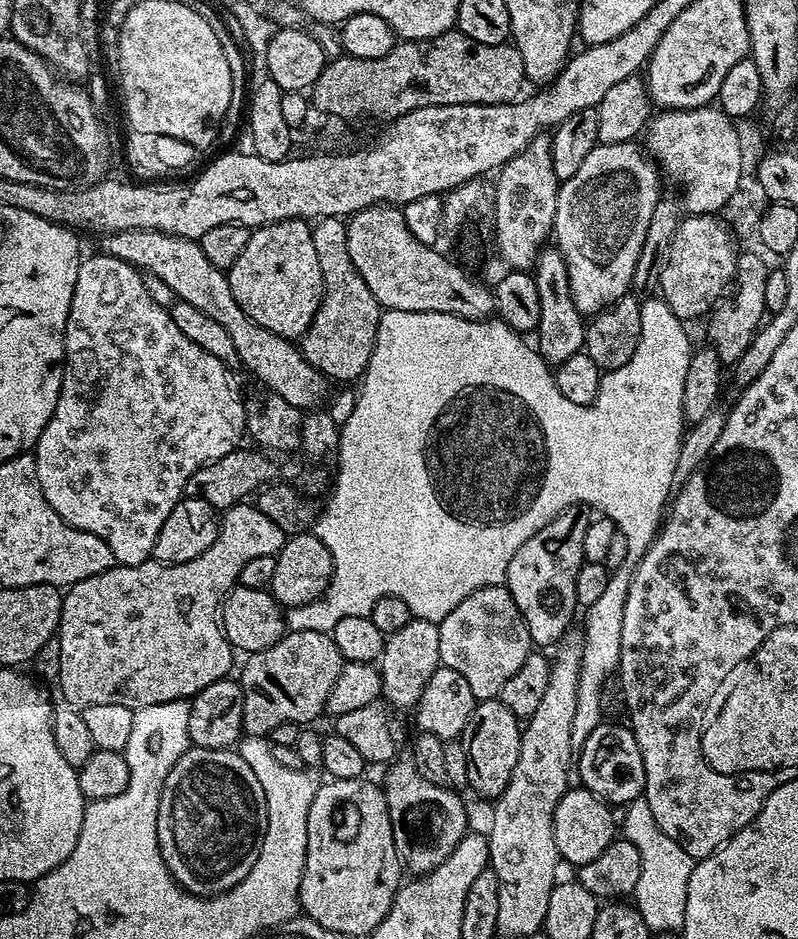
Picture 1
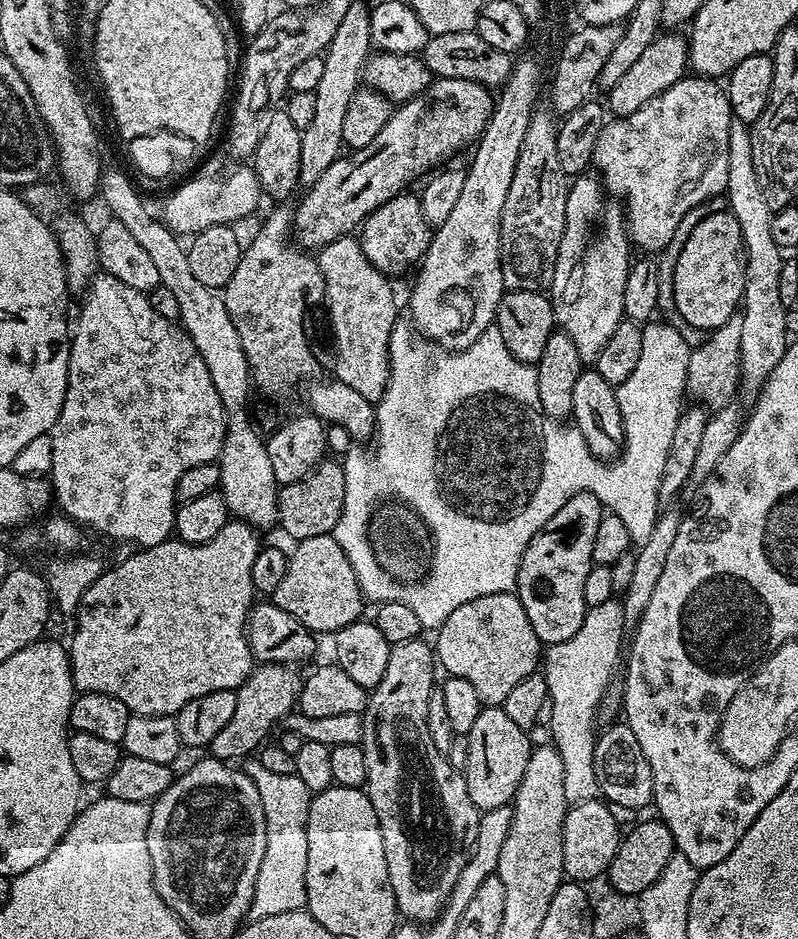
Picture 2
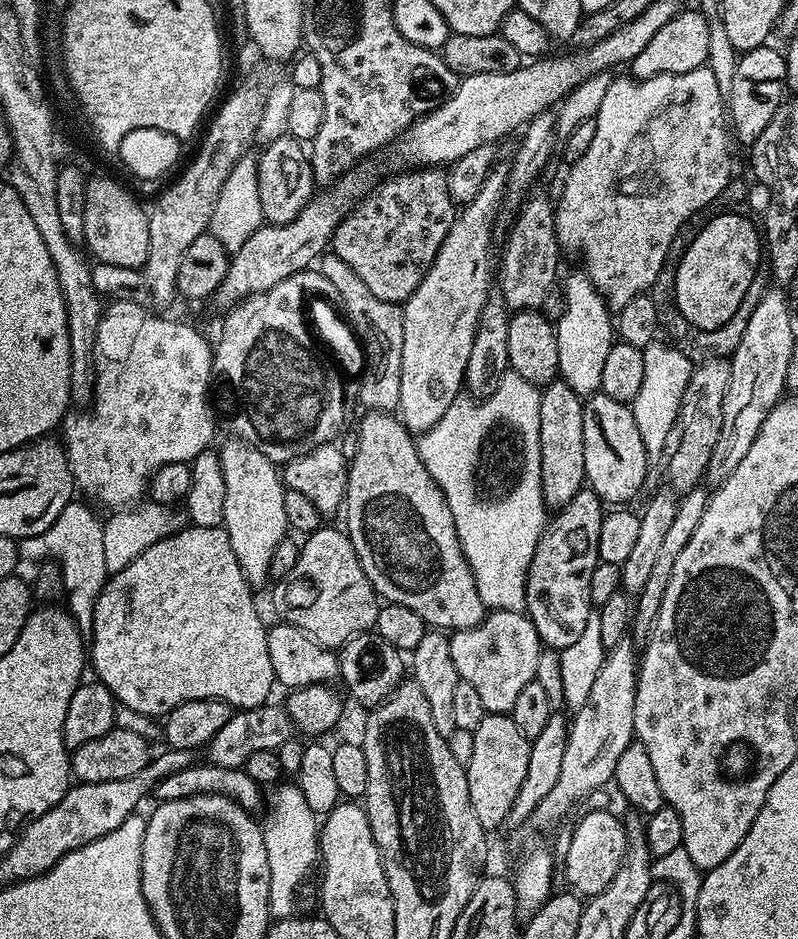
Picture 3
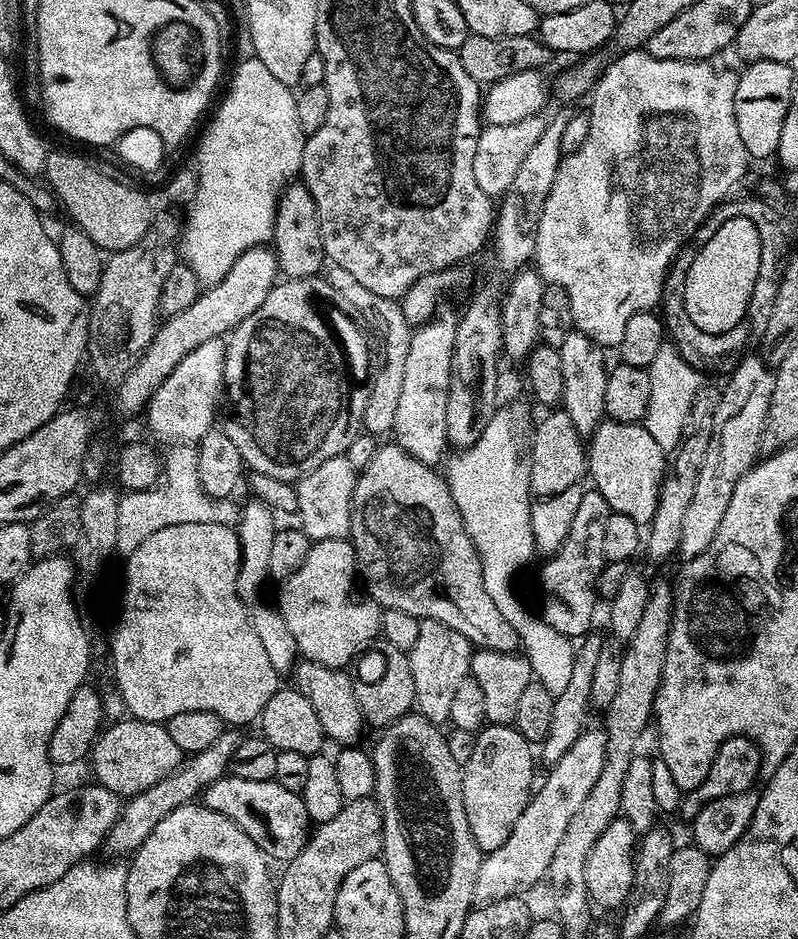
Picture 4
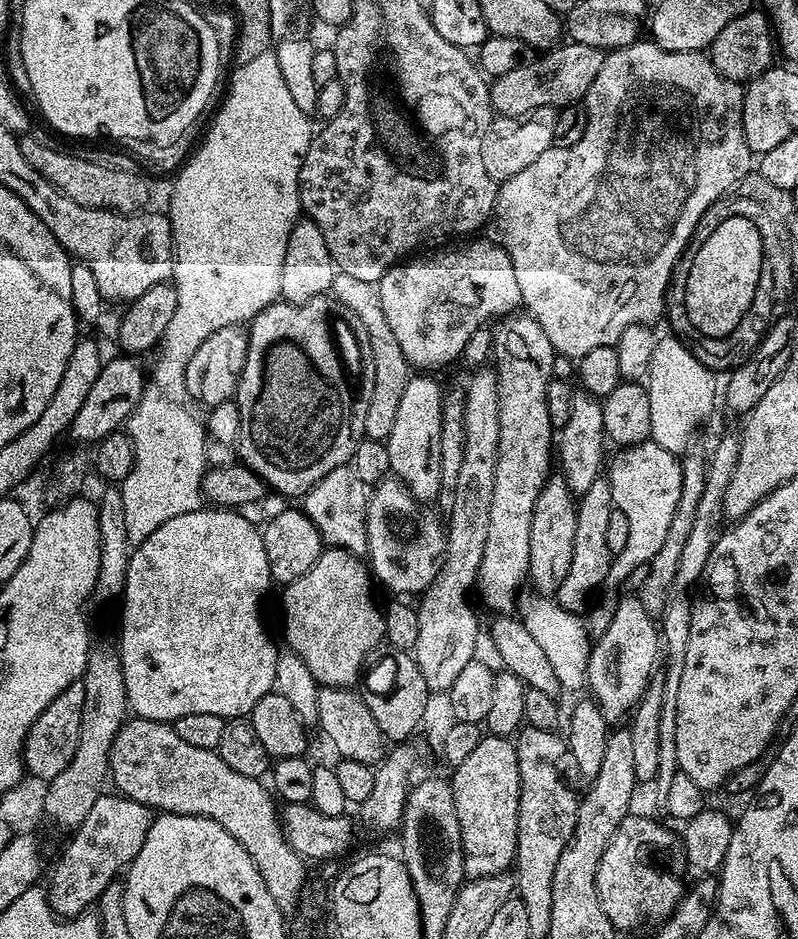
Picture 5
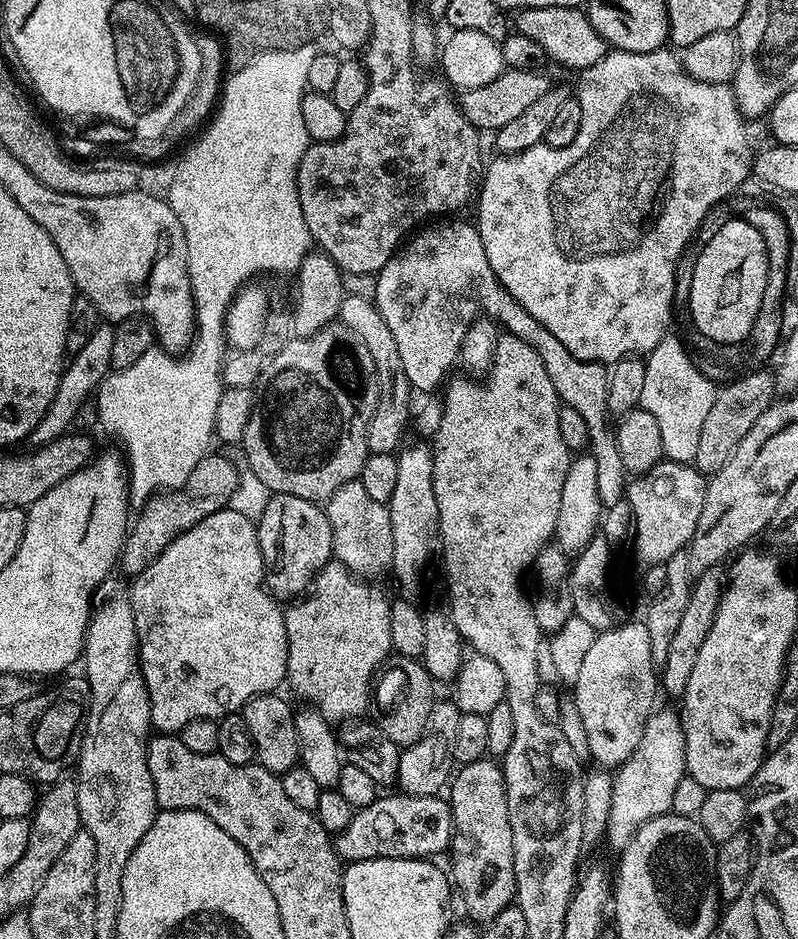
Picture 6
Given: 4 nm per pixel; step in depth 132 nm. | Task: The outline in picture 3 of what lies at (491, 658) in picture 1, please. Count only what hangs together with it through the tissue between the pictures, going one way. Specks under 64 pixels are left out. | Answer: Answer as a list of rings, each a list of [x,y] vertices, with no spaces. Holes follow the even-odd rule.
[[[514,610],[489,611],[478,626],[452,632],[448,645],[450,658],[454,658],[454,670],[458,670],[461,680],[474,686],[488,714],[512,713],[518,694],[536,678],[542,651],[534,622],[524,612]]]

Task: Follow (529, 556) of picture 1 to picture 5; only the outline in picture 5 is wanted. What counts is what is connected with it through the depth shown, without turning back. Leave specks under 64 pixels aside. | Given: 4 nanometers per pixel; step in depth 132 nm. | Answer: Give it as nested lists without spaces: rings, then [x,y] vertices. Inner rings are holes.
[[[607,478],[595,480],[590,490],[586,490],[586,494],[578,497],[576,506],[578,530],[574,530],[574,558],[570,558],[570,566],[566,574],[559,577],[560,589],[554,592],[556,603],[567,612],[583,613],[589,607],[594,593],[603,585],[606,574],[610,570],[614,553],[606,543],[606,526],[613,511],[610,482]]]

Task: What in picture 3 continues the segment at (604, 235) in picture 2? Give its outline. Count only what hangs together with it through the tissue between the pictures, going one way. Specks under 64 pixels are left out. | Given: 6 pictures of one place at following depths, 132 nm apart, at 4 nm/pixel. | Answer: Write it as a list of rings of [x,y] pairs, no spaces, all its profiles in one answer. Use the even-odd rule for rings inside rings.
[[[577,270],[565,278],[564,309],[554,327],[558,338],[559,379],[566,381],[570,390],[577,392],[581,398],[600,391],[606,354],[610,354],[614,343],[614,316],[587,272]]]

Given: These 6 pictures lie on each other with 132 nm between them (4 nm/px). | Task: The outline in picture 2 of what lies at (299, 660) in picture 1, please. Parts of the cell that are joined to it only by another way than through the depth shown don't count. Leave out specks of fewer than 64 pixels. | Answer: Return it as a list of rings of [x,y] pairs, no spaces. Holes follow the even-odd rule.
[[[261,663],[259,666],[253,667],[252,673],[246,678],[243,686],[235,689],[236,709],[234,710],[234,718],[230,718],[230,722],[226,722],[225,728],[207,746],[211,759],[240,762],[251,757],[265,743],[270,730],[279,721],[281,723],[293,711],[297,703],[302,676],[301,673],[298,674],[296,671],[297,669],[290,664]]]

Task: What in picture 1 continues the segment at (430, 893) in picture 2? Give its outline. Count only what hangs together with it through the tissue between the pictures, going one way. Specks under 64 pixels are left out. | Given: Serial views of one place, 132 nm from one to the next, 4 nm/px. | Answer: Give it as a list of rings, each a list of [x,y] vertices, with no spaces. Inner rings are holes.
[[[413,618],[410,622],[406,622],[406,626],[402,626],[402,630],[385,639],[384,653],[380,655],[378,667],[384,683],[383,699],[393,709],[394,707],[415,709],[422,698],[422,690],[426,690],[426,682],[430,682],[436,669],[441,667],[438,654],[439,629],[439,624]],[[411,759],[399,760],[387,765],[388,773],[382,779],[394,846],[407,871],[409,868],[412,874],[423,874],[434,870],[434,866],[442,866],[464,833],[469,831],[464,809],[466,800],[459,791],[442,784],[426,782]]]

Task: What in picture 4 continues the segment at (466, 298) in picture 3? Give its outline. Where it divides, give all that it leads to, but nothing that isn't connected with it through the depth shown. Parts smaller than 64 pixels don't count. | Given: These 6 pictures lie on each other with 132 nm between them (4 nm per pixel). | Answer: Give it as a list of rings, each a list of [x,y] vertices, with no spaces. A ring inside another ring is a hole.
[[[441,311],[435,318],[419,325],[412,333],[406,371],[402,373],[402,394],[398,397],[398,414],[394,418],[395,443],[418,462],[439,465],[449,447],[446,432],[446,404],[450,395],[451,356],[455,344],[457,313]]]

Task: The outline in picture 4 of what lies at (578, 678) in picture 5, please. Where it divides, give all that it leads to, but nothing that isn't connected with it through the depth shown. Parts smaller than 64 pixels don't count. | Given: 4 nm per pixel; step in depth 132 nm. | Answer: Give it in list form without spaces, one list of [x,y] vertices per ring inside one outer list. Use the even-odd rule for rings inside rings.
[[[512,404],[509,408],[497,407],[489,424],[469,448],[457,451],[452,461],[449,459],[446,479],[450,494],[462,514],[462,522],[474,542],[484,569],[484,589],[490,594],[494,606],[518,634],[522,654],[530,662],[535,680],[542,682],[552,696],[562,694],[570,683],[570,673],[574,670],[576,648],[567,636],[558,634],[539,615],[536,616],[516,597],[512,583],[516,575],[531,562],[536,552],[534,534],[530,526],[530,506],[528,505],[528,474],[526,456],[520,452],[520,439],[525,439],[528,424],[528,408],[524,404]]]

